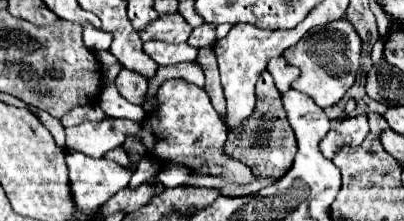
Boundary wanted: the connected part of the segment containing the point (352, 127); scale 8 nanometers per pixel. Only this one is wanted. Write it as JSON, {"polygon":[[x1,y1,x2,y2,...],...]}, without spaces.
{"polygon":[[367,116,345,118,343,122,339,122,337,128,331,128,327,132,327,136,321,140,323,156,331,160,339,148,343,148,343,146,359,146,365,140,367,134,369,134]]}

